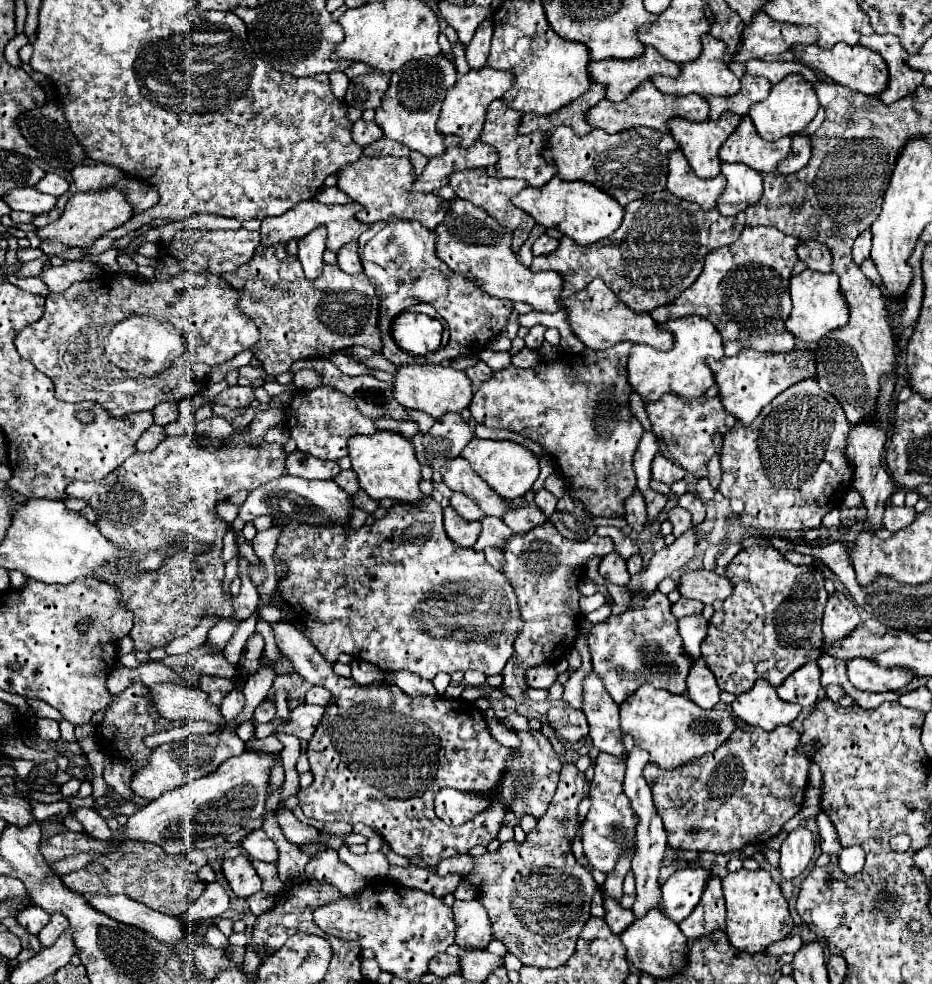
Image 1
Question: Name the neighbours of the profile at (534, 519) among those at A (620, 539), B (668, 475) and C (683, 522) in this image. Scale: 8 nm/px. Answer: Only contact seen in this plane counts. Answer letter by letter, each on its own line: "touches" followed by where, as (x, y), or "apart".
A: apart
B: apart
C: apart

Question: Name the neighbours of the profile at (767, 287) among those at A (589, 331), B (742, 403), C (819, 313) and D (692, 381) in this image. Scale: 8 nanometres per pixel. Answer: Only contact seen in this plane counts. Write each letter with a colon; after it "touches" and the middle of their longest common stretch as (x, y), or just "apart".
A: touches (654, 319)
B: touches (760, 350)
C: touches (789, 312)
D: touches (705, 319)

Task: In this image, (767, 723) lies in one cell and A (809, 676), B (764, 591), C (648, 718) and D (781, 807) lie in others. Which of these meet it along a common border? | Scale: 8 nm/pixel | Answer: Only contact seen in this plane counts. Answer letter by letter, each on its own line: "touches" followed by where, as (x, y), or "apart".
A: touches (786, 701)
B: touches (754, 683)
C: touches (732, 714)
D: touches (762, 727)

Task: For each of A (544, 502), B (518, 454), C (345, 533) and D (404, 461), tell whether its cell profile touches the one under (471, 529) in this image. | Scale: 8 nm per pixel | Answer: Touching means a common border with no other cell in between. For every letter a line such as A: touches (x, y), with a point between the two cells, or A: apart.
A: apart
B: apart
C: touches (449, 536)
D: apart

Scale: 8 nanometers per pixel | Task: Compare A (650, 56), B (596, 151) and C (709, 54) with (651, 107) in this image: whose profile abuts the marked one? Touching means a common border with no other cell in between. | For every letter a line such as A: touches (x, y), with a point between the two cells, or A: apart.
A: touches (628, 95)
B: touches (632, 127)
C: touches (674, 95)

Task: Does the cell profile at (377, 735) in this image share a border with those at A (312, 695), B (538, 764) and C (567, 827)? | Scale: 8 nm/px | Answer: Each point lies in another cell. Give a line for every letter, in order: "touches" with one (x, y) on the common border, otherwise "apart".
A: touches (326, 690)
B: touches (503, 778)
C: touches (451, 857)

